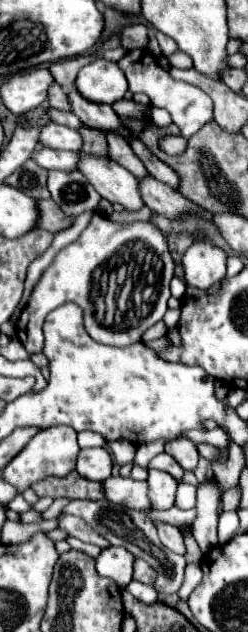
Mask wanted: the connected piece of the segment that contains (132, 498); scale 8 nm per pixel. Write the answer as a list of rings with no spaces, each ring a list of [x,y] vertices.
[[[111,476],[107,482],[103,482],[103,488],[107,488],[105,498],[113,500],[115,504],[125,504],[127,508],[135,508],[135,510],[151,510],[147,482]]]

